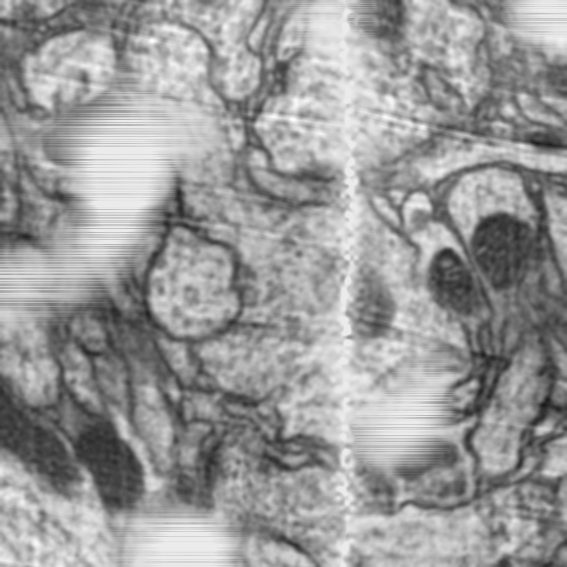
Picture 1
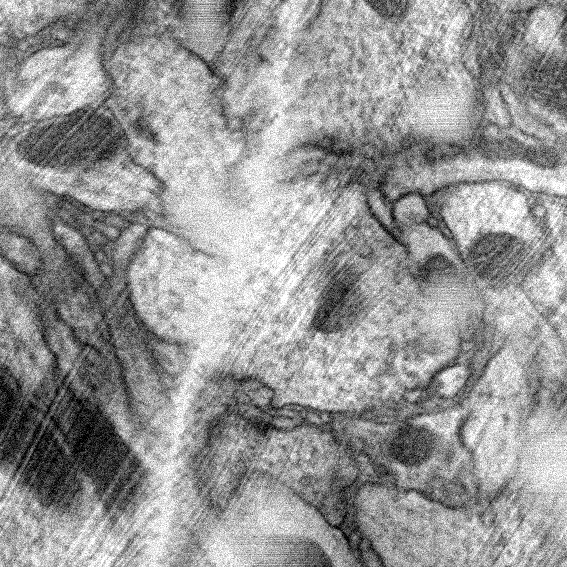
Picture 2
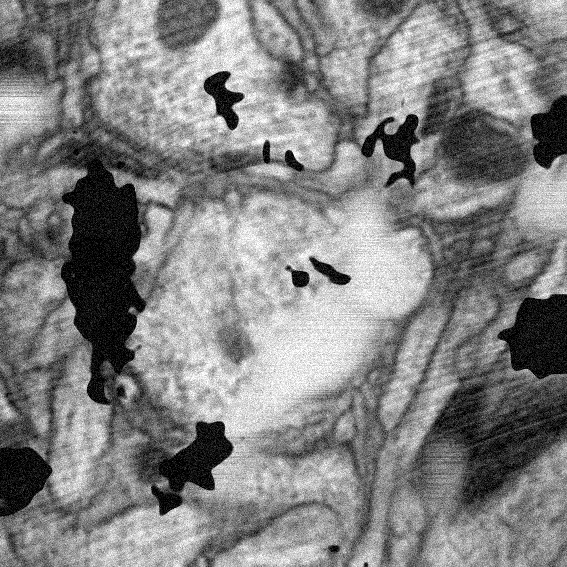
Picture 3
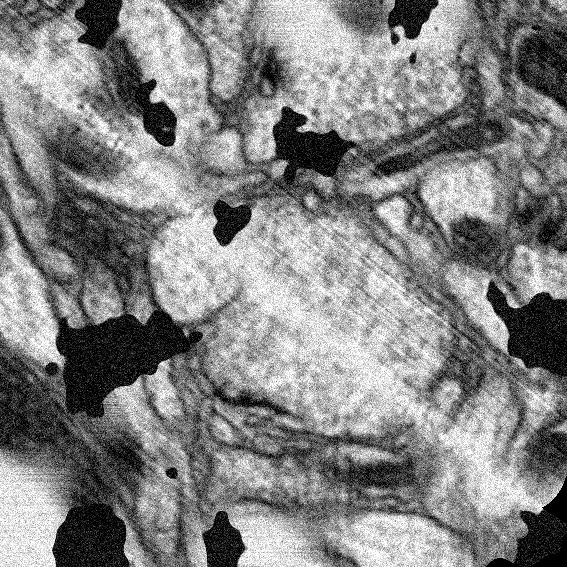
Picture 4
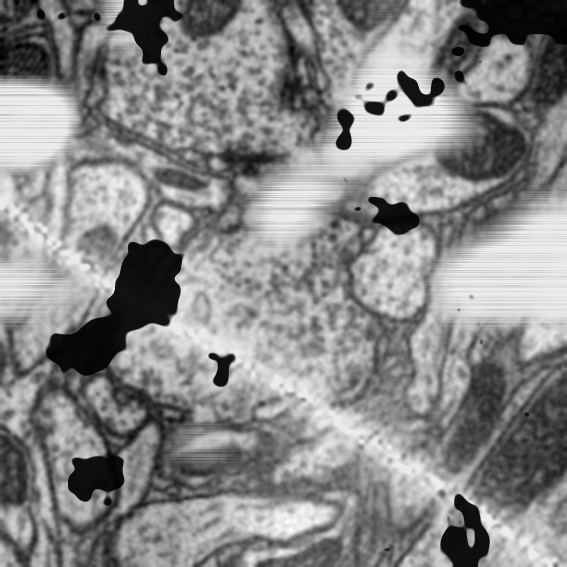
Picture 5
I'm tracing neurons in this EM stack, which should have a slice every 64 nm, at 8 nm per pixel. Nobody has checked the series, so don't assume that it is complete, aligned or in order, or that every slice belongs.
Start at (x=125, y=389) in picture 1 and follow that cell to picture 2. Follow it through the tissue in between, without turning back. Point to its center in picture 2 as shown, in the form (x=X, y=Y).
(x=97, y=363)

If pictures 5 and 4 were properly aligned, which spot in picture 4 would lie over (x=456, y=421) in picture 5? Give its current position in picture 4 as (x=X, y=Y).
(x=126, y=423)

